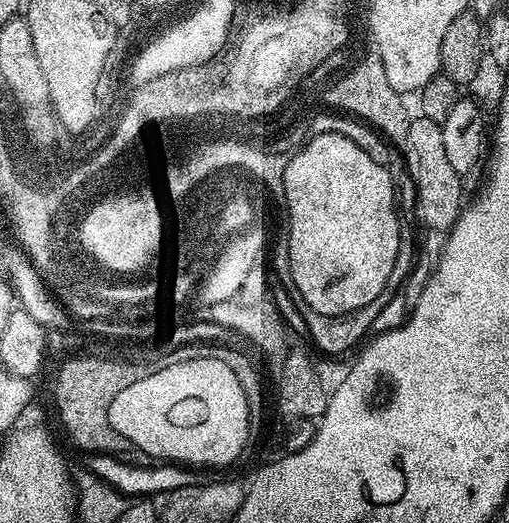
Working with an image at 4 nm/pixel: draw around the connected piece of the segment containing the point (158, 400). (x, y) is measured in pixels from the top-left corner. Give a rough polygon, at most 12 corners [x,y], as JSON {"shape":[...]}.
{"shape":[[219,359],[119,391],[109,425],[154,459],[237,461],[249,401]]}

